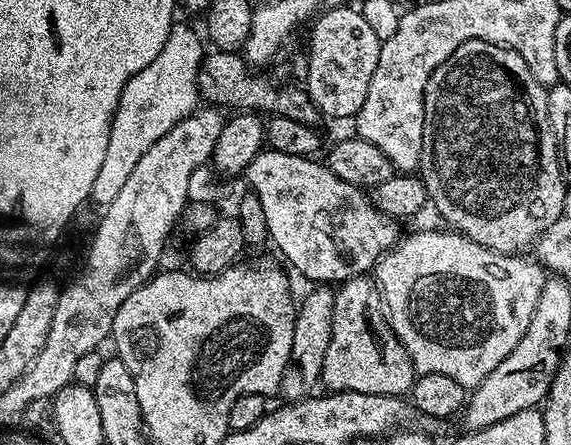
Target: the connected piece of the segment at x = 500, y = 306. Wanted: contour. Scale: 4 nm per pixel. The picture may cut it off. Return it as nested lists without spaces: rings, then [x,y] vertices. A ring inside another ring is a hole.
[[[454,230],[446,231],[415,232],[412,236],[404,235],[399,243],[391,251],[383,255],[382,260],[375,265],[373,279],[379,286],[380,294],[383,295],[383,306],[391,328],[395,331],[397,339],[405,346],[405,350],[411,355],[411,361],[416,373],[420,376],[425,374],[445,374],[447,377],[461,382],[463,388],[473,390],[486,376],[493,374],[493,370],[497,370],[497,366],[501,366],[501,362],[505,362],[509,350],[513,350],[513,346],[517,346],[517,342],[521,342],[525,330],[529,330],[529,322],[537,310],[537,300],[541,298],[545,272],[534,259],[531,259],[532,261],[523,260],[527,258],[519,254],[506,256],[504,252],[489,250],[485,246],[473,242],[468,236]]]

